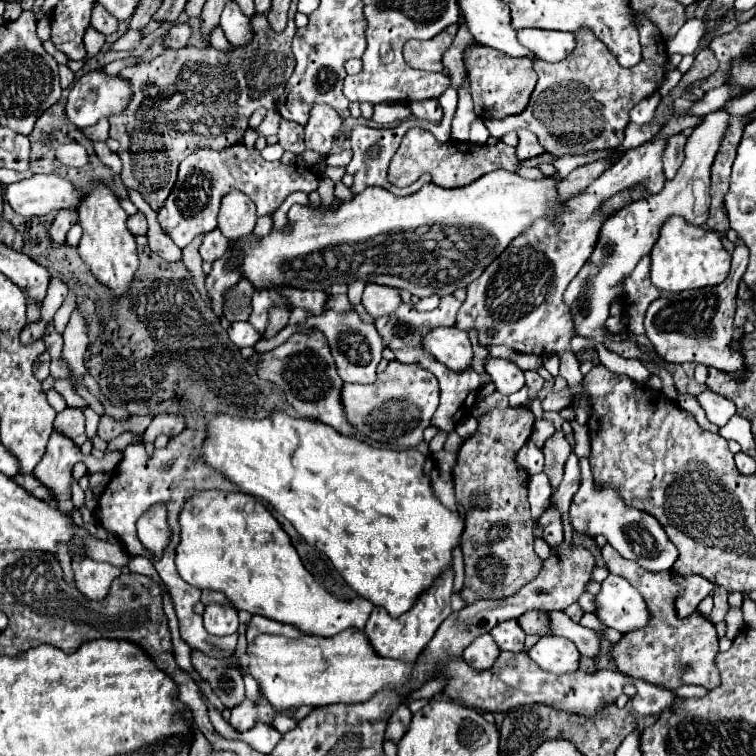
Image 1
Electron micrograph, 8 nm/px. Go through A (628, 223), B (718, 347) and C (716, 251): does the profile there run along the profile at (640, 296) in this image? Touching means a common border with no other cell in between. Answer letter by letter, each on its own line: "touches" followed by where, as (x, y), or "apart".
A: touches (629, 274)
B: touches (646, 311)
C: touches (650, 279)

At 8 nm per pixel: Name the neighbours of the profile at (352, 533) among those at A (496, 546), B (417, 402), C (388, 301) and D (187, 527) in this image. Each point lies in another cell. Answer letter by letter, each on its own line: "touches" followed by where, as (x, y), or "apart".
A: touches (461, 532)
B: touches (407, 448)
C: apart
D: touches (252, 496)

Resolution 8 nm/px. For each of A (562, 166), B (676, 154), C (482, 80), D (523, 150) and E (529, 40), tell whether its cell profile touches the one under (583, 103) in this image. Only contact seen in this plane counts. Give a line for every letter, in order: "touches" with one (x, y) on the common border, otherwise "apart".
A: touches (586, 154)
B: apart
C: touches (528, 99)
D: touches (534, 134)
E: touches (565, 56)

